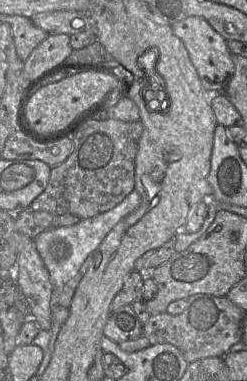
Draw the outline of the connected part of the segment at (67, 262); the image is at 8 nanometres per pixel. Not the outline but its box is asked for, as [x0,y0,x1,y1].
[33,190,141,309]

